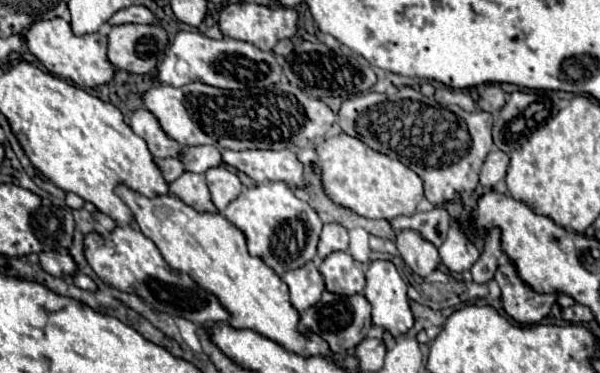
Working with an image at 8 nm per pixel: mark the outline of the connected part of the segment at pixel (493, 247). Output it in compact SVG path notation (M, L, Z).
M491 227L485 235L485 245L483 245L481 257L471 267L471 275L473 275L475 283L487 283L487 281L493 279L501 253L503 253L503 249L501 249L501 231L497 227Z

